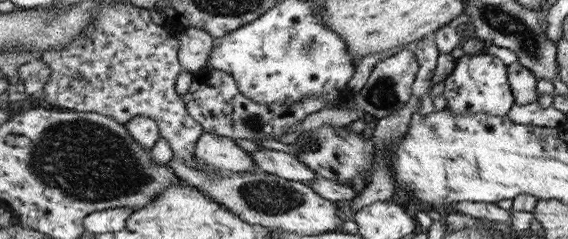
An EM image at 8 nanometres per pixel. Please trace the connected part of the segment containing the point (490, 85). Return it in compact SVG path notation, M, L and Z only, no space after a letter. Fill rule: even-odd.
M480 53L479 55L463 55L455 61L455 67L445 78L446 108L455 115L471 115L486 113L506 115L514 106L515 97L506 78L506 63L496 55Z

